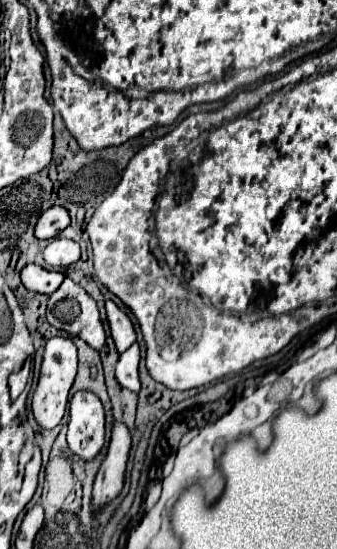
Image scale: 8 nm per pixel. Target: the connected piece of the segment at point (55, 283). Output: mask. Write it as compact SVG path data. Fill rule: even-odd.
M27 263L21 269L21 283L33 291L33 293L45 293L51 295L53 291L57 291L57 287L63 283L65 275L57 273L57 271L47 271L35 263Z

